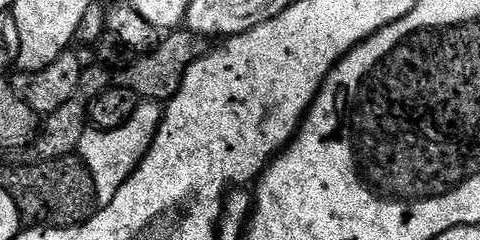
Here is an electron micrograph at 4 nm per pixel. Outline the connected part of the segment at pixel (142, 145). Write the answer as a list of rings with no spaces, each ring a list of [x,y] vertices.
[[[143,101],[133,113],[133,117],[129,117],[129,121],[125,121],[117,129],[112,131],[87,129],[85,131],[77,154],[93,177],[95,197],[100,204],[113,201],[113,197],[117,197],[117,189],[121,189],[121,185],[125,185],[128,177],[139,168],[139,162],[151,147],[151,142],[155,140],[155,131],[159,127],[159,122],[163,120],[164,110],[162,102]]]

